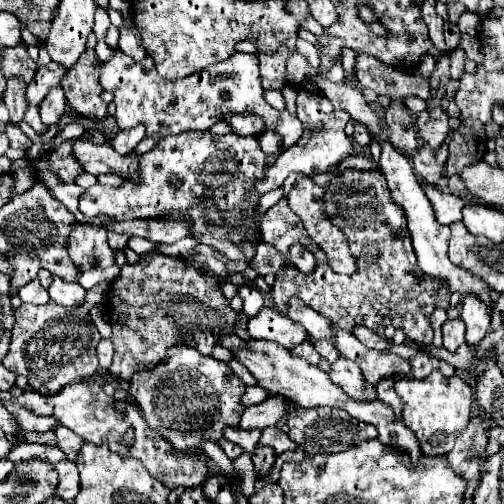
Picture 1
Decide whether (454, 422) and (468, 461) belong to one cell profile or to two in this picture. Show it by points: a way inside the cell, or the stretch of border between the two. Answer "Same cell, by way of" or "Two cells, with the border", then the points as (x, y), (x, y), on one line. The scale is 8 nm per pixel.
Two cells, with the border (445, 458), (446, 454), (449, 454), (453, 445), (455, 445), (456, 436), (464, 431), (464, 428), (471, 420), (472, 414), (475, 412)

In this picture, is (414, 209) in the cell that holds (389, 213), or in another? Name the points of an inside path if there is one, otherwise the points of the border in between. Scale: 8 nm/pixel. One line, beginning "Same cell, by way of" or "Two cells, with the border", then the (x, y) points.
Two cells, with the border (378, 170), (382, 171), (386, 179), (392, 200), (404, 210), (418, 264)

